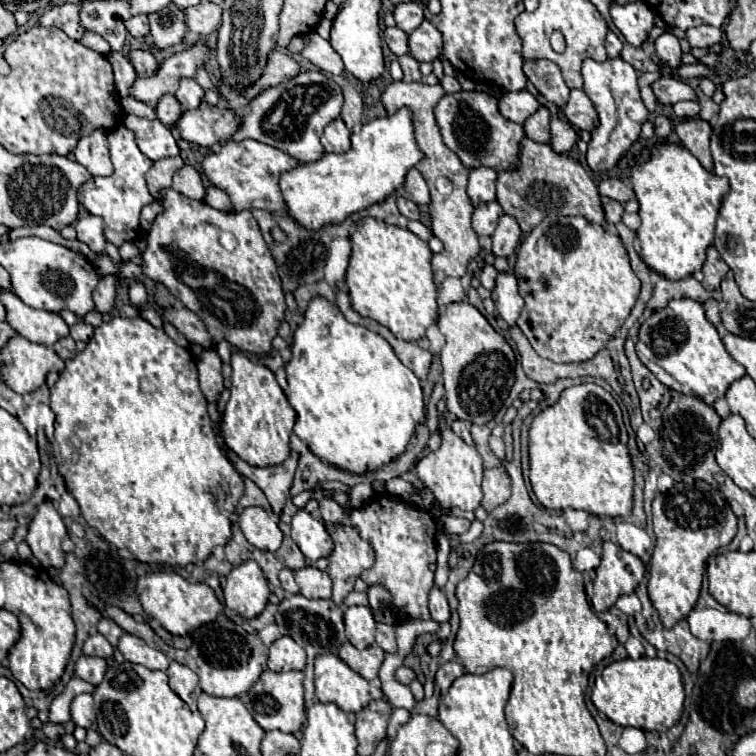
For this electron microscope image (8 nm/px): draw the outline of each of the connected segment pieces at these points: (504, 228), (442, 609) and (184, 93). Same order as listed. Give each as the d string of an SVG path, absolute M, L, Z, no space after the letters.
M503 214L499 218L499 226L497 226L495 234L491 236L491 240L493 240L493 248L491 248L493 256L507 258L509 254L513 254L521 240L521 228L519 228L517 220L509 214Z
M433 586L429 592L429 610L431 610L431 618L437 622L449 620L449 602L447 602L443 590L437 586Z
M183 78L179 90L175 92L175 98L183 106L183 110L199 108L199 104L203 102L203 96L205 96L203 88L195 80L191 80L191 78Z

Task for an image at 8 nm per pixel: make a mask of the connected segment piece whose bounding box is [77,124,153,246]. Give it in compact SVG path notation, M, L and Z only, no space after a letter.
M123 124L109 134L109 152L115 172L109 178L93 178L85 182L77 190L77 198L91 214L101 216L105 220L105 238L111 244L121 246L123 242L137 238L141 208L153 202L153 196L149 198L149 190L145 184L145 172L153 166L153 160L149 160L139 150L135 134L131 134L131 130L127 130Z

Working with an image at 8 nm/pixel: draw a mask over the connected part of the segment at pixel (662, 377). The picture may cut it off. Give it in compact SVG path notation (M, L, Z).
M689 298L671 300L641 324L637 356L661 384L679 394L697 396L705 404L723 398L727 388L745 376L745 368L729 356L717 328L705 318L703 306Z

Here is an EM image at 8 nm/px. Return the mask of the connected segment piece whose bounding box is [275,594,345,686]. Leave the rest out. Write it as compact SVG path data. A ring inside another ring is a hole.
M293 594L281 600L275 620L281 634L289 634L305 652L307 652L307 668L305 668L305 686L313 686L313 660L317 654L337 652L343 644L339 642L339 626L343 616L343 604L333 604L333 600L307 600L303 594Z

